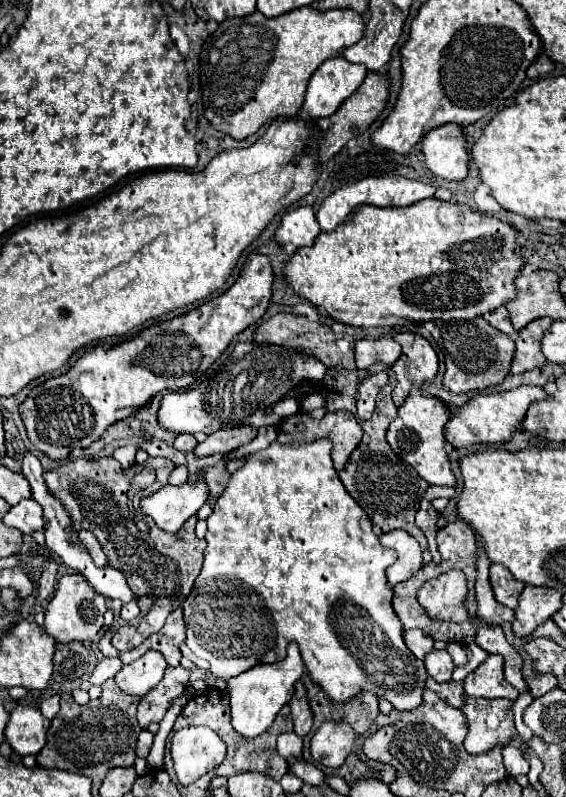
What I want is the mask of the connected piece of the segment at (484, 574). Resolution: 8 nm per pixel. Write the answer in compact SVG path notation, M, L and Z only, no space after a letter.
M479 543L479 569L477 569L477 583L475 583L475 595L477 595L477 603L479 603L479 609L477 609L477 617L481 621L485 621L489 627L491 625L501 625L505 621L513 621L515 619L515 613L507 607L501 607L495 597L493 597L493 589L489 585L489 559L487 555L483 553L483 543Z

